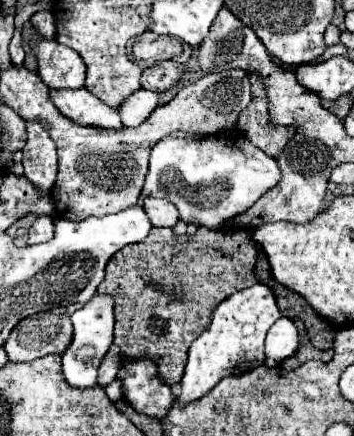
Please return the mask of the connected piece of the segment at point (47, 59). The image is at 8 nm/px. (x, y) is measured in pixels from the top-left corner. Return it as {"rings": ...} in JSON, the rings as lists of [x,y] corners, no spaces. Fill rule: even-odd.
{"rings":[[[32,27],[30,47],[38,59],[38,75],[50,89],[84,87],[86,65],[74,49],[40,35],[36,27]]]}

